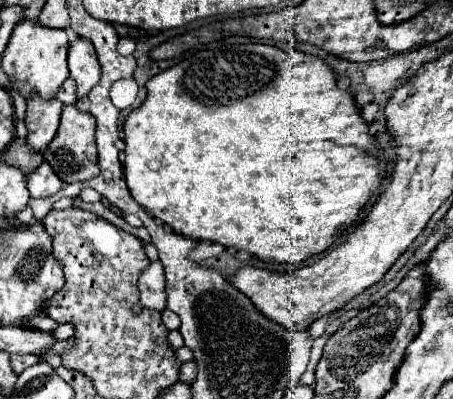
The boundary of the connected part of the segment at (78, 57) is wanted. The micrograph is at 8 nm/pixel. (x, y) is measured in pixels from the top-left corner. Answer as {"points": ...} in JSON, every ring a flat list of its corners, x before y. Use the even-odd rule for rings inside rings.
{"points":[[80,37,72,41,70,53,68,53,68,69,70,69,70,77,78,85,76,89,78,99,86,97,90,89,100,81,100,65,94,53,94,45,90,45,88,41,82,41]]}

